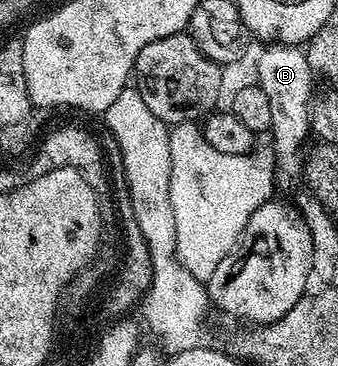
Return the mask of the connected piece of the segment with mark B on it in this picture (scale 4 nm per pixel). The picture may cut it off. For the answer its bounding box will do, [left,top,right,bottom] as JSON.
[256,44,316,174]

